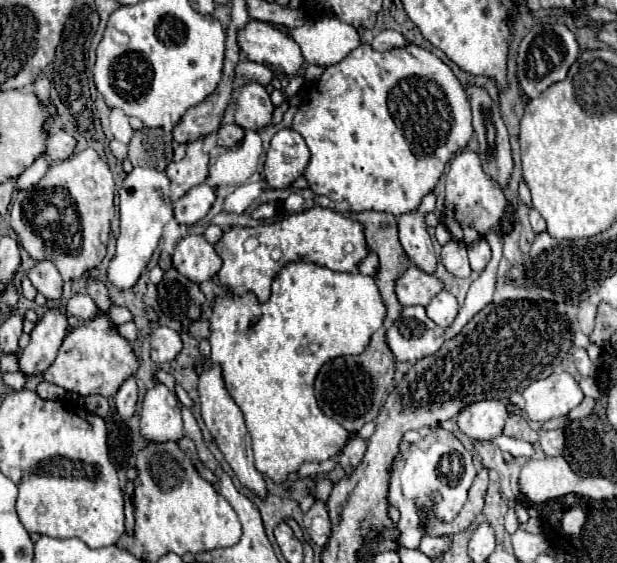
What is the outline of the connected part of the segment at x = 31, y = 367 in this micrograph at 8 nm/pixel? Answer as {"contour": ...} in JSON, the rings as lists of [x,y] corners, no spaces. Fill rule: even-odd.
{"contour":[[[49,309],[31,331],[31,343],[19,355],[19,373],[25,377],[41,375],[57,357],[57,351],[67,335],[67,317]]]}

